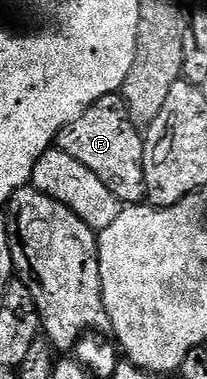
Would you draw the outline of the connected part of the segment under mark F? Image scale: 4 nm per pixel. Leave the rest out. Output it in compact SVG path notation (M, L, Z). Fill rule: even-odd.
M120 94L99 97L99 101L95 101L67 125L63 125L63 129L57 131L55 147L56 150L67 153L67 157L75 157L75 161L87 165L87 169L91 169L91 173L95 173L99 181L103 181L103 185L107 185L107 189L111 189L111 193L119 197L122 205L137 205L145 199L145 178L143 177L145 140L142 132L131 121L125 100Z

